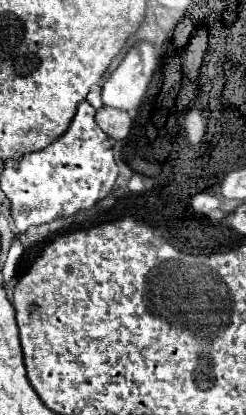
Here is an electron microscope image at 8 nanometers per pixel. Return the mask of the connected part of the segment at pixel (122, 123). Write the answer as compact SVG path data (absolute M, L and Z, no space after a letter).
M100 107L96 111L96 123L100 129L112 137L112 139L124 139L130 131L132 117L124 109L114 109L114 107Z

